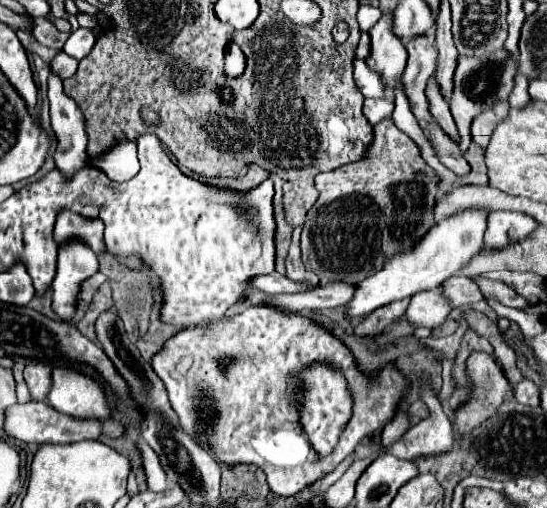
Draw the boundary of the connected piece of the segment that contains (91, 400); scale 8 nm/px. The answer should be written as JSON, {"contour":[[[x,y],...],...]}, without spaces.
{"contour":[[[54,368],[54,384],[48,394],[48,404],[76,418],[108,418],[110,400],[106,390],[92,376],[80,374],[74,368]]]}

